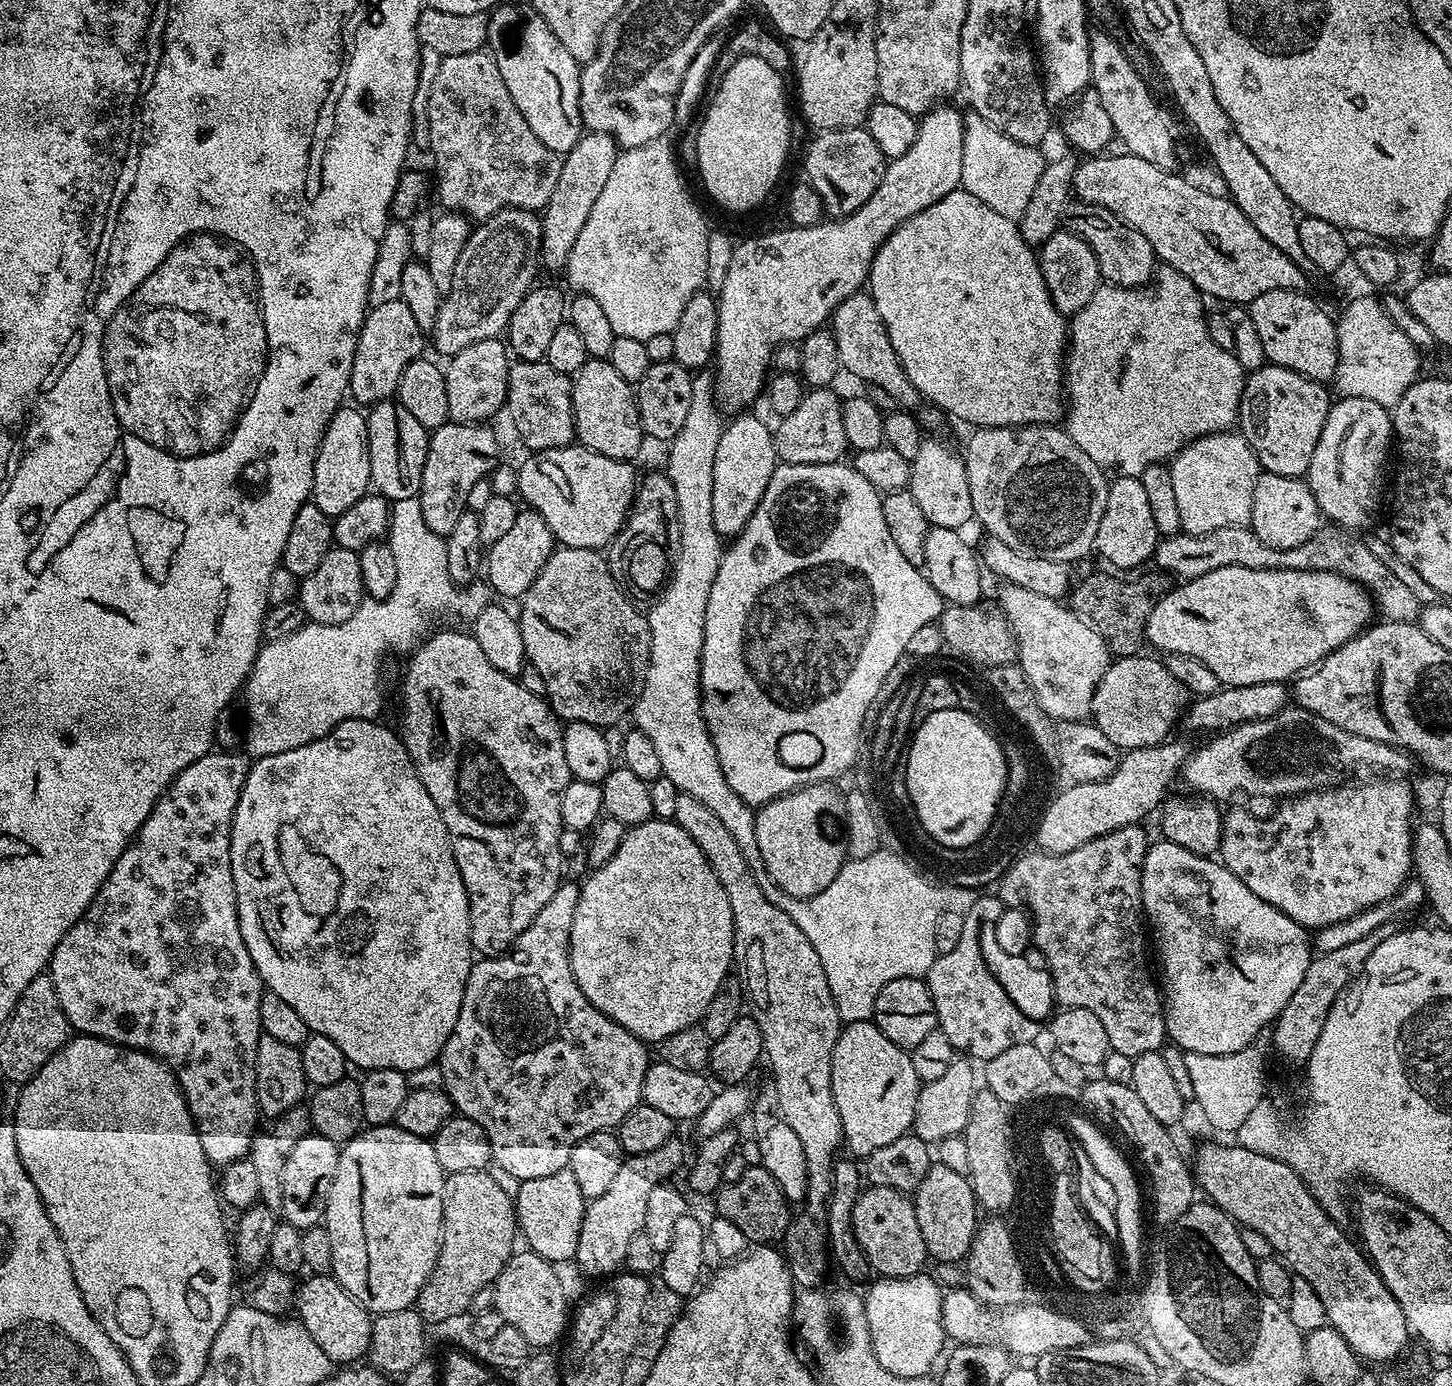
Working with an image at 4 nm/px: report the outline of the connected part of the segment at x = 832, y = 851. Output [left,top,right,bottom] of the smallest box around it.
[756,782,846,898]

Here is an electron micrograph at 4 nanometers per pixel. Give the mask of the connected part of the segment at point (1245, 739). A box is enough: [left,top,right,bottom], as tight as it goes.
[1182,706,1410,802]

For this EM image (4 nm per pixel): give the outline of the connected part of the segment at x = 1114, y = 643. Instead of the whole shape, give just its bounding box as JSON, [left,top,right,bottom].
[1070,571,1174,657]

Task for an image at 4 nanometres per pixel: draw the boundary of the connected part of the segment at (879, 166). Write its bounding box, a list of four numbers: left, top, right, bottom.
[804,127,889,217]

